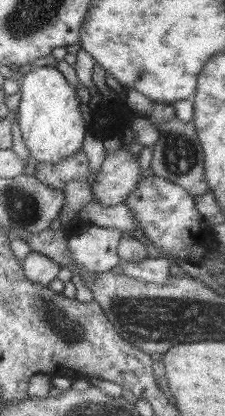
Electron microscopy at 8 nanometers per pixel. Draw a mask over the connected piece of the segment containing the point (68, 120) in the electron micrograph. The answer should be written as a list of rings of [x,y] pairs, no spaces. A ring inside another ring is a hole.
[[[33,67],[30,72],[21,75],[23,82],[20,87],[21,99],[16,114],[23,144],[29,150],[29,154],[35,162],[55,164],[73,152],[82,150],[81,144],[85,136],[84,124],[87,122],[86,110],[81,105],[79,98],[73,88],[64,80],[63,76],[55,67]]]

